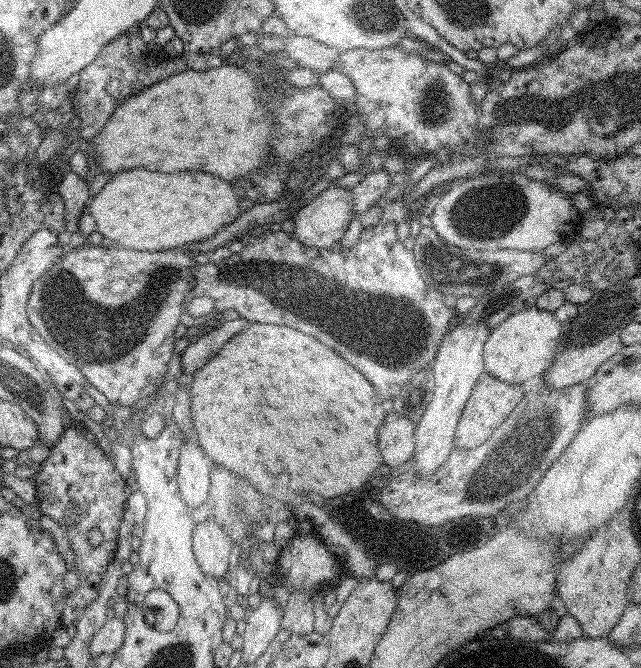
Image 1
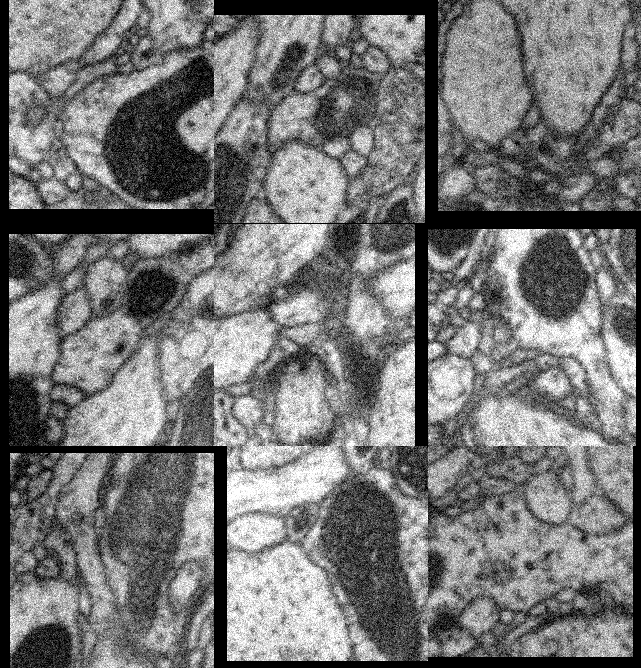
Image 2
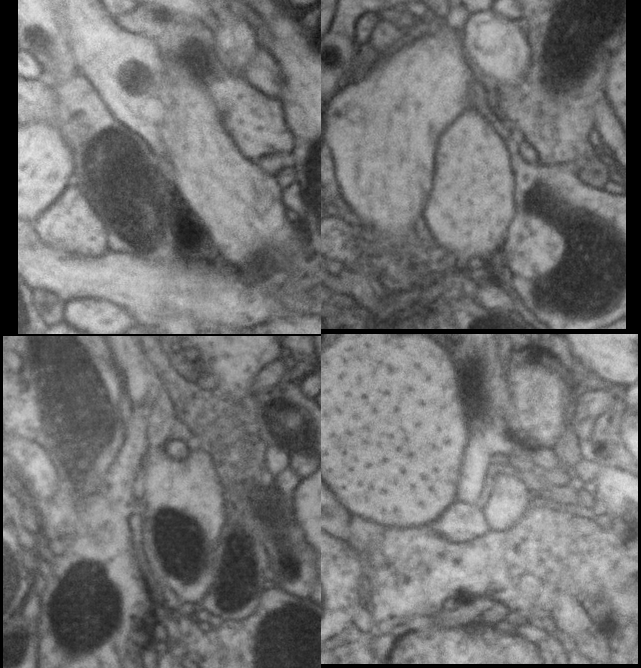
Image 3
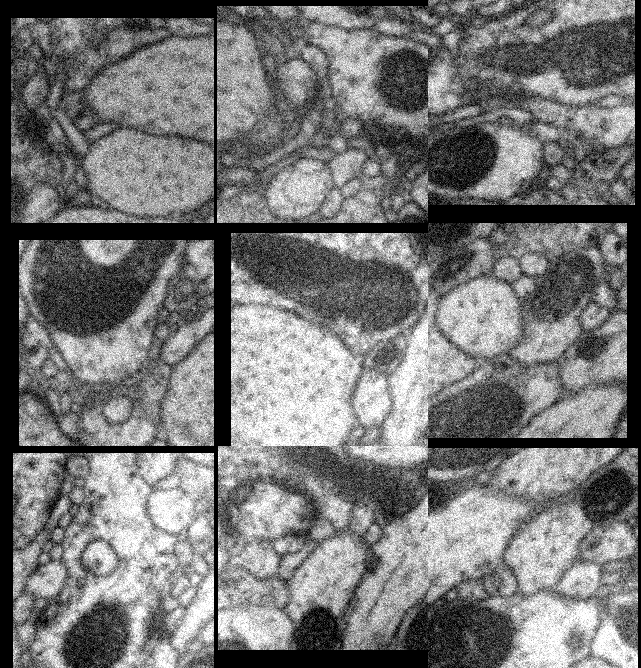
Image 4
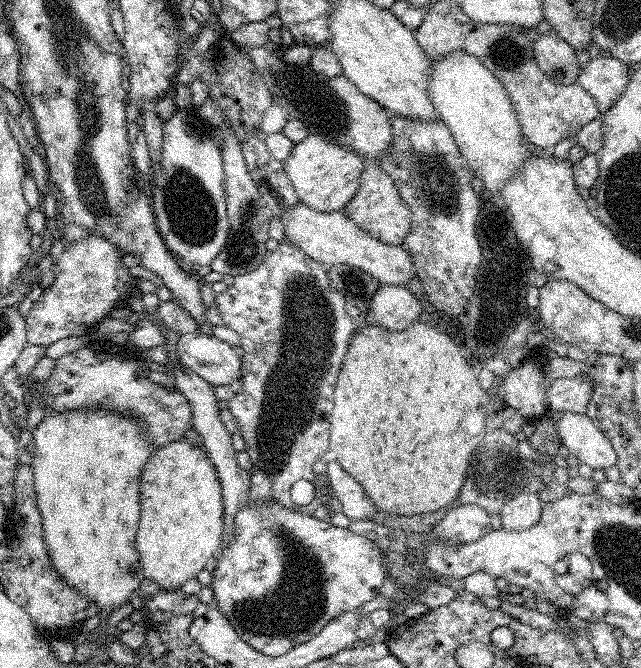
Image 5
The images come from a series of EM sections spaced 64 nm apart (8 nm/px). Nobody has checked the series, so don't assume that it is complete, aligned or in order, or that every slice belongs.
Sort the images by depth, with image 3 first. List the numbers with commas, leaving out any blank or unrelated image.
3, 2, 4, 1, 5

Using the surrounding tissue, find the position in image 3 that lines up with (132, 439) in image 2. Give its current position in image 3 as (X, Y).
(213, 206)

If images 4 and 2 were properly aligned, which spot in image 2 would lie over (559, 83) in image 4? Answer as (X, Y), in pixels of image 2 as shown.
(116, 564)

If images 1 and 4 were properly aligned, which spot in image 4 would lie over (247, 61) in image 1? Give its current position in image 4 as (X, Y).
(242, 22)

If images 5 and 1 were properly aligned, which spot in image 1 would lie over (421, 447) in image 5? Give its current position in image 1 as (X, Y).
(260, 414)

